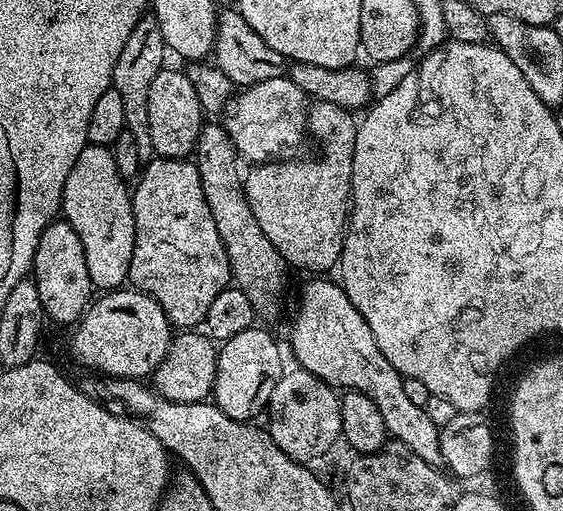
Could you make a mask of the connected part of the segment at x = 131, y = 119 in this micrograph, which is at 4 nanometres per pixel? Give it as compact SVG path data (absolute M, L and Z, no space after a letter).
M142 16L139 24L131 28L131 36L127 36L127 44L124 45L113 69L112 89L119 92L119 96L122 97L125 128L131 132L135 144L141 150L153 150L150 117L147 113L147 93L150 92L151 80L164 67L165 54L167 55L167 47L163 40L163 32L159 32L159 24L151 16Z

